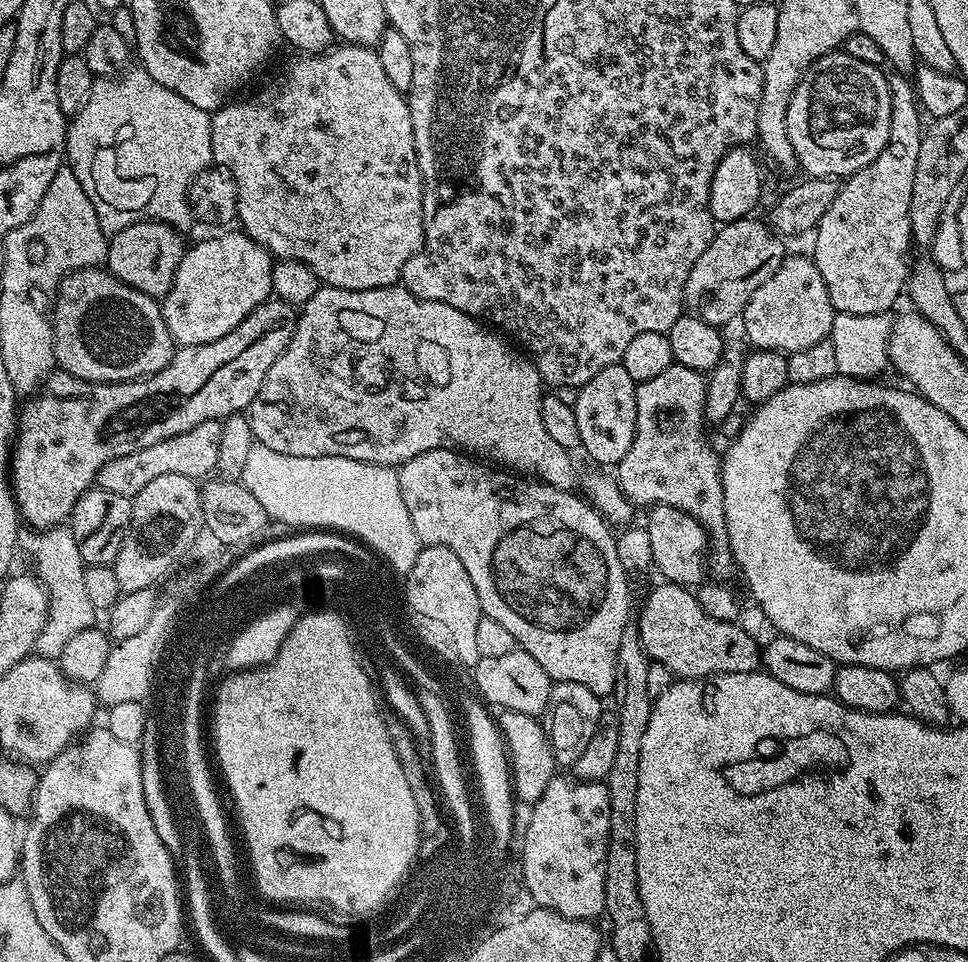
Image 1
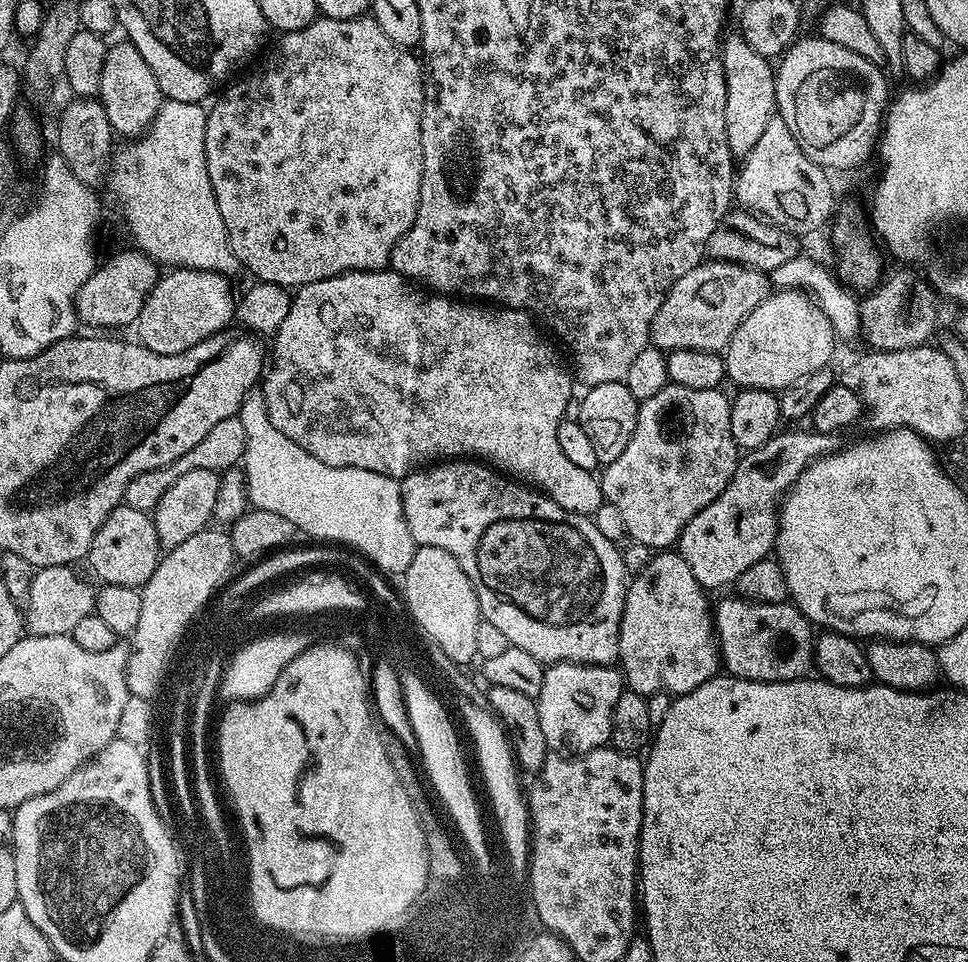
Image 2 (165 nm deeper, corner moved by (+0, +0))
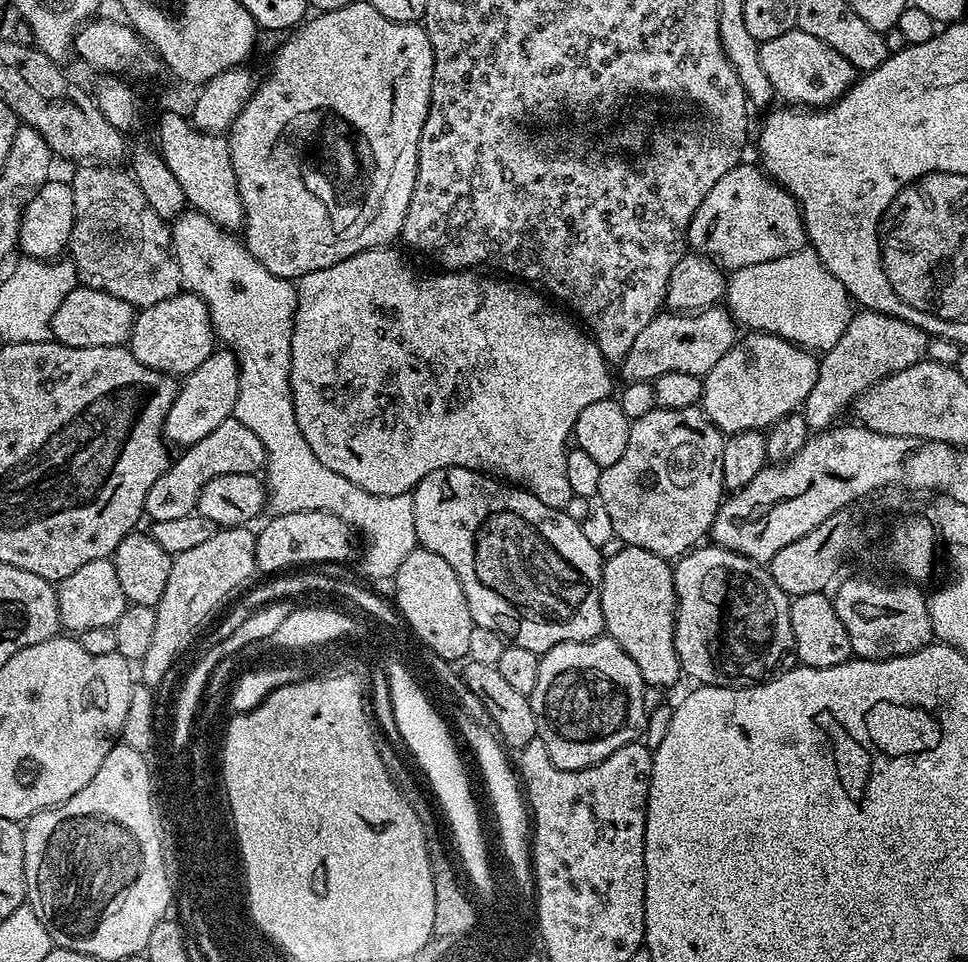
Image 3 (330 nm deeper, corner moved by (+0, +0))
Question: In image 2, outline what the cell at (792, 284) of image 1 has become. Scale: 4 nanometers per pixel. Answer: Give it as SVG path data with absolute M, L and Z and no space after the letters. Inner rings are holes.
M786 288L773 291L734 330L728 347L724 349L724 371L737 389L757 388L780 393L786 386L822 370L833 362L838 337L830 326L830 318L807 291Z

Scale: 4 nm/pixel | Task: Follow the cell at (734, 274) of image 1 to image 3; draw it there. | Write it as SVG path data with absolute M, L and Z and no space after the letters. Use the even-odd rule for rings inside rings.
M724 306L703 308L700 312L685 314L671 310L661 311L650 322L638 338L634 338L634 346L619 361L618 368L625 381L657 380L662 374L681 372L704 377L712 367L730 350L738 339L738 325L732 319L732 313Z

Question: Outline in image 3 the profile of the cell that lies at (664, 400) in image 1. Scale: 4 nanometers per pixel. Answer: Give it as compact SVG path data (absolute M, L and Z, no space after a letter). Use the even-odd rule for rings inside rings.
M703 407L670 410L658 408L630 423L626 450L614 466L600 474L598 501L604 507L621 545L650 550L665 558L679 558L697 547L712 531L712 523L726 496L722 474L725 433L704 413Z

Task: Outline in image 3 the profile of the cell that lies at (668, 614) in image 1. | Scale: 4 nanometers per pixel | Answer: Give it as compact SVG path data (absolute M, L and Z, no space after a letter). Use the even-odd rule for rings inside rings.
M619 549L604 560L600 601L604 632L612 637L630 658L634 658L638 670L642 670L645 685L668 690L676 679L681 679L682 669L672 641L672 629L676 626L676 583L674 568L665 557L650 550Z

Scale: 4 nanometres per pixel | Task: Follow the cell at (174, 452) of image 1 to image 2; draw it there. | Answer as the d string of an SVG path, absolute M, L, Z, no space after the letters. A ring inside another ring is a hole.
M239 415L222 418L222 422L218 422L214 430L210 430L210 434L206 434L206 438L202 438L202 442L194 446L194 450L186 450L186 454L170 462L170 466L162 466L158 470L146 470L146 474L138 474L138 478L134 478L126 486L123 503L130 505L134 510L151 514L156 511L162 494L166 494L166 490L170 490L170 486L174 486L174 482L178 482L182 474L190 474L190 470L214 470L222 473L228 468L235 468L244 459L245 446L246 430L242 426Z

